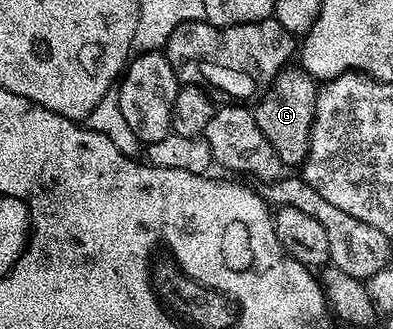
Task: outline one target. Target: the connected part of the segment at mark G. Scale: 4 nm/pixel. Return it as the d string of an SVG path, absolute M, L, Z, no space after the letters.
M285 67L268 84L268 88L255 102L254 112L258 127L262 127L262 135L266 135L266 139L270 139L270 147L278 151L278 159L282 159L285 167L292 167L292 165L300 167L308 157L318 81L317 78L309 76L303 67L292 68Z

